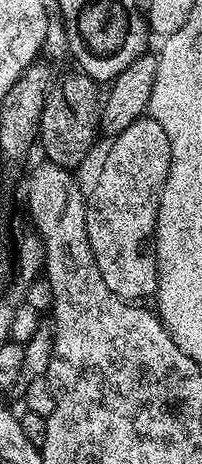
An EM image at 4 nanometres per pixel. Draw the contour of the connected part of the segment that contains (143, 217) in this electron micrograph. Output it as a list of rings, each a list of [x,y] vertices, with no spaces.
[[[149,115],[138,117],[125,131],[114,134],[111,150],[99,169],[95,190],[87,203],[87,234],[105,287],[132,303],[156,296],[159,264],[155,254],[155,220],[161,191],[171,166],[169,135]]]

